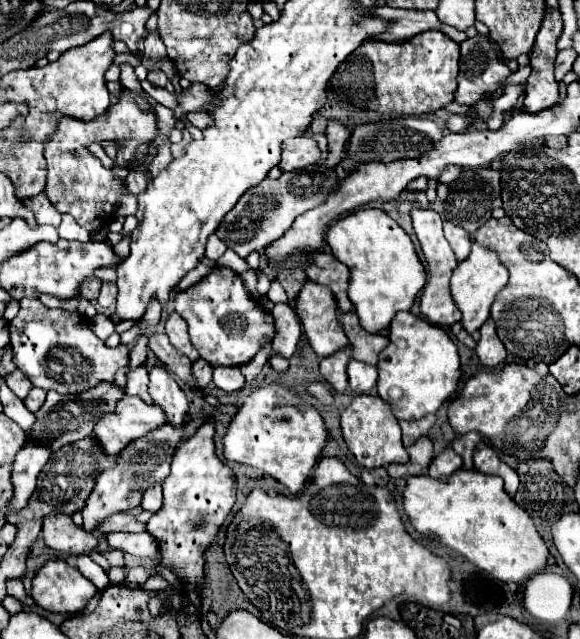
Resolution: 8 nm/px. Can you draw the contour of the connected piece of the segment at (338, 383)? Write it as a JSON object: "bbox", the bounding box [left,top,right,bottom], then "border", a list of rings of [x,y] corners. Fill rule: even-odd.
{"bbox":[320,347,352,393],"border":[[[344,347],[328,357],[324,357],[320,361],[320,373],[322,377],[338,391],[338,393],[344,393],[346,387],[348,387],[348,377],[346,377],[346,363],[348,359],[352,357],[350,355],[350,347]]]}

